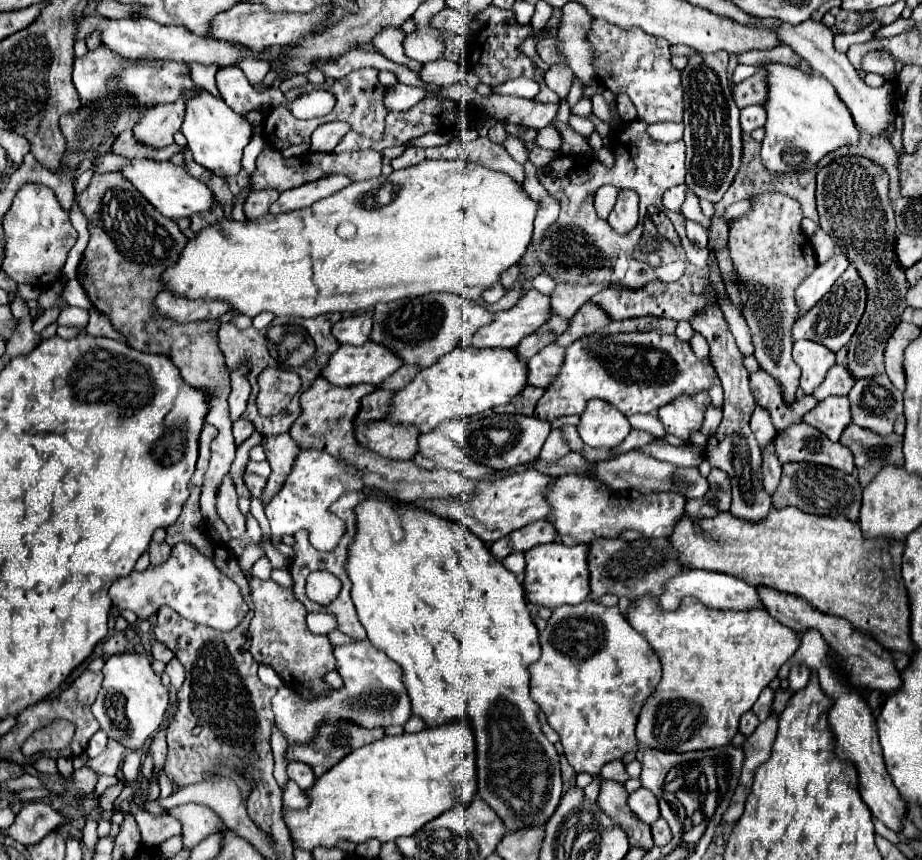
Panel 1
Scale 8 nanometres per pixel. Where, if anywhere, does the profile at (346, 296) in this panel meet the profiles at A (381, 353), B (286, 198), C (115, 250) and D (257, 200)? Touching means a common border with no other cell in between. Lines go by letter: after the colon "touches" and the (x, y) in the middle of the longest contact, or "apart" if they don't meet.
A: apart
B: touches (313, 203)
C: touches (173, 265)
D: touches (258, 218)

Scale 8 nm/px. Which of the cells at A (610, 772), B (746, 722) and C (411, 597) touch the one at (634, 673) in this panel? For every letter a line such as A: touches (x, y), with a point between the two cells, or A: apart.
A: touches (607, 763)
B: apart
C: touches (530, 674)

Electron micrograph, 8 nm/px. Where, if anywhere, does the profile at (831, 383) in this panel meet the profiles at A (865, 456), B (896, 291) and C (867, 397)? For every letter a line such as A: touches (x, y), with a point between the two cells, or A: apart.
A: apart
B: touches (850, 370)
C: touches (852, 387)

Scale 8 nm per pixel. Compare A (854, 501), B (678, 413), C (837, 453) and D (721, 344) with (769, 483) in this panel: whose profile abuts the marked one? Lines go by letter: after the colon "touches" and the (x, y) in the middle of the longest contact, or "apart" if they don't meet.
A: touches (779, 481)
B: apart
C: touches (776, 454)
D: touches (761, 477)

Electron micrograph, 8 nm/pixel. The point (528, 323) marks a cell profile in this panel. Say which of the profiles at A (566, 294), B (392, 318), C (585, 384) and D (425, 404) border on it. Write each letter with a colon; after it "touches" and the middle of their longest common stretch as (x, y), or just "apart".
A: touches (551, 303)
B: touches (483, 326)
C: apart
D: touches (490, 347)

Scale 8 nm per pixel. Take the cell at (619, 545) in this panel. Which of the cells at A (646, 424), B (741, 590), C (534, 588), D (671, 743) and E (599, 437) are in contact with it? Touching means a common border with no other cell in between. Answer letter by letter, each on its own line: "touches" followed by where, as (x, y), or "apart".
A: apart
B: touches (670, 580)
C: touches (588, 571)
D: touches (645, 594)
E: apart

